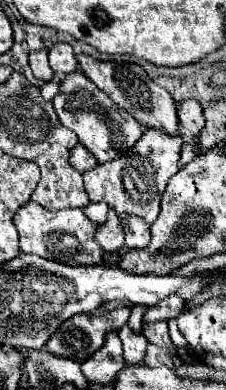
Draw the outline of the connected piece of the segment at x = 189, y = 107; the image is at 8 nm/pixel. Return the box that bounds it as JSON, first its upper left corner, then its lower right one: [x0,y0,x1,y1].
[179,100,205,136]

